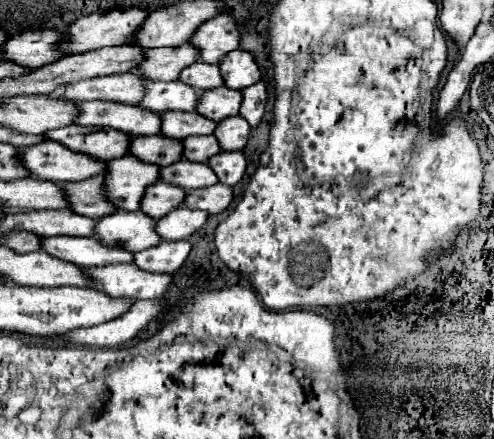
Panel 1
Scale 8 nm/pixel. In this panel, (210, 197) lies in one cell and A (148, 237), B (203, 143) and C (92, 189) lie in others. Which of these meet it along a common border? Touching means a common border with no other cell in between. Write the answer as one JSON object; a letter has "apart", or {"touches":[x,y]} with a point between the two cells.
{"A":"apart","B":"apart","C":"apart"}

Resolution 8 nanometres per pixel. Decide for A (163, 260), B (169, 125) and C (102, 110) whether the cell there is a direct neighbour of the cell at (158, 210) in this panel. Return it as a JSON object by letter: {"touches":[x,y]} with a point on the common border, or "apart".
{"A":"apart","B":"apart","C":"apart"}

